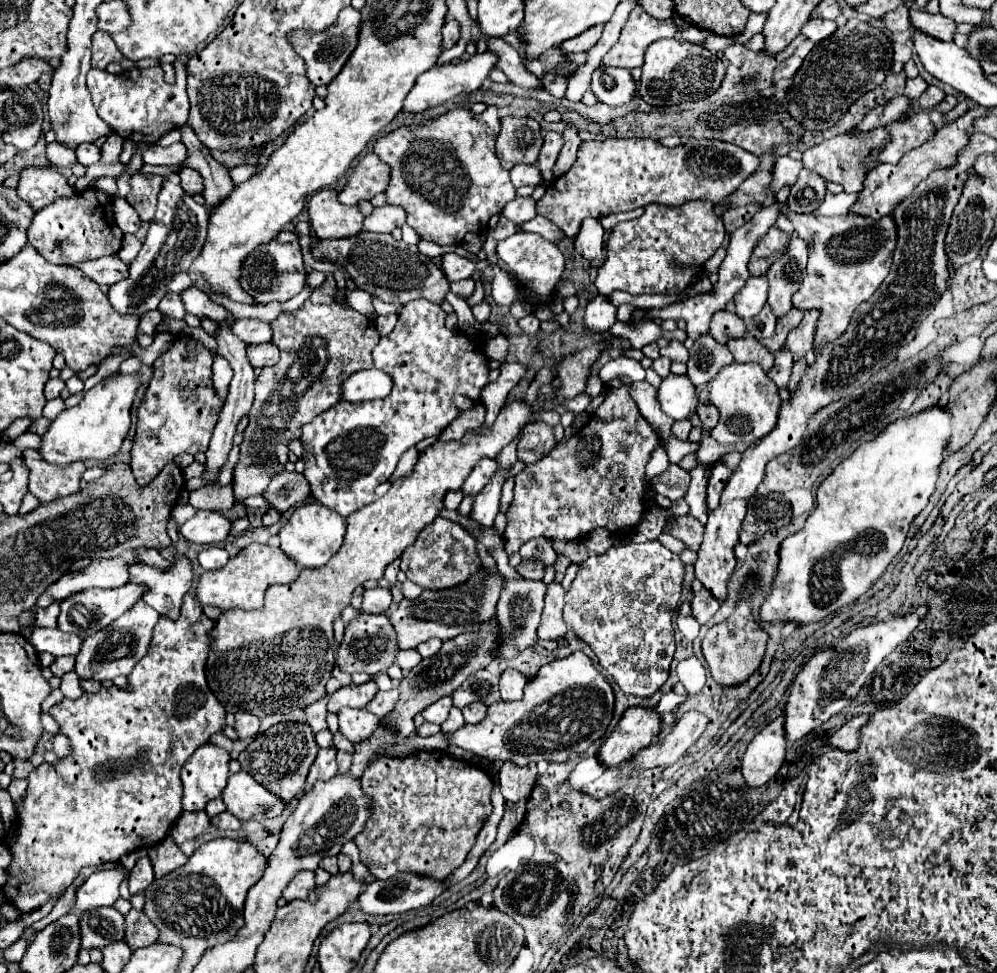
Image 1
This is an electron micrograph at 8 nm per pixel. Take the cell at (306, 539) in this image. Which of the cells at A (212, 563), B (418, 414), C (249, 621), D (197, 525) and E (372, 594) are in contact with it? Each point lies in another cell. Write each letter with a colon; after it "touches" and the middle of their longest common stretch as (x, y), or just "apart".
A: apart
B: touches (329, 508)
C: touches (333, 553)
D: apart
E: apart

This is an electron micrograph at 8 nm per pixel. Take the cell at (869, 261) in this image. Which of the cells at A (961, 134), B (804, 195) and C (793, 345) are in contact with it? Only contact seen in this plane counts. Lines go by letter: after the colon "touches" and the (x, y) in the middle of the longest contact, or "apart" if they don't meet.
A: touches (869, 216)
B: touches (796, 211)
C: touches (816, 324)

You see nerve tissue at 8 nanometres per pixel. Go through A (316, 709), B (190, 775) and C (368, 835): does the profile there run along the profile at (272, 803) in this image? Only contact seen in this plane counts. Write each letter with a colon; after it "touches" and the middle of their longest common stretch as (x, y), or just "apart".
A: apart
B: touches (225, 785)
C: apart

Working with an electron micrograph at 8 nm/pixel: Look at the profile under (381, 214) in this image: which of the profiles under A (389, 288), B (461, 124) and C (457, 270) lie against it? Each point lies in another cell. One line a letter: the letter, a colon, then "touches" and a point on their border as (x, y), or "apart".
A: touches (376, 233)
B: touches (402, 207)
C: apart

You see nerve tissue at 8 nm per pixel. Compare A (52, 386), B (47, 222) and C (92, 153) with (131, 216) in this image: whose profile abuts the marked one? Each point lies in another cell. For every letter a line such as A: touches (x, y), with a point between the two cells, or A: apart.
A: apart
B: touches (113, 217)
C: apart

